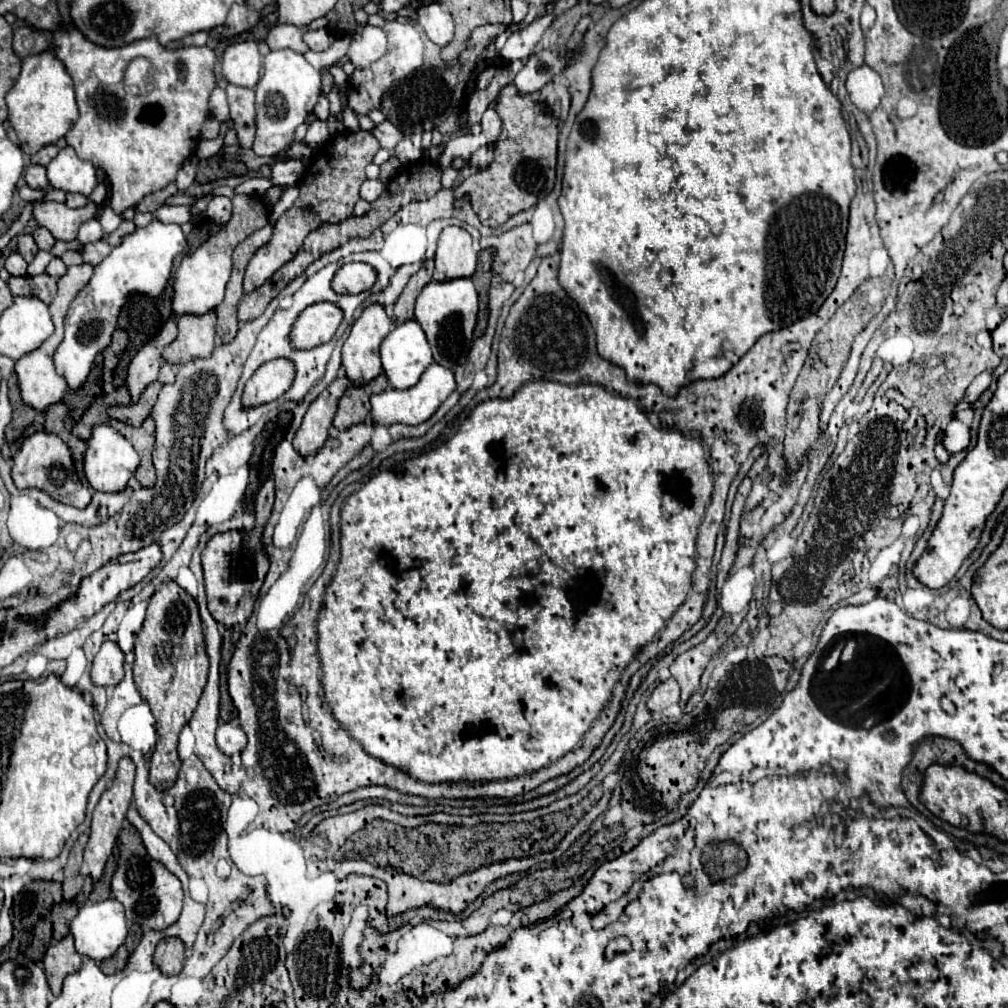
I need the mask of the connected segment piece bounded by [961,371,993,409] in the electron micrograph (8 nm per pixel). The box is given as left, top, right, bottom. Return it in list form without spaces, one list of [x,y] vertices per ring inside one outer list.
[[[987,371],[987,373],[981,373],[981,375],[977,375],[975,379],[973,379],[973,383],[969,385],[969,389],[967,389],[967,395],[963,397],[963,401],[961,401],[961,405],[963,405],[963,409],[965,407],[969,407],[973,401],[977,401],[977,397],[989,387],[989,383],[993,381],[993,375]]]

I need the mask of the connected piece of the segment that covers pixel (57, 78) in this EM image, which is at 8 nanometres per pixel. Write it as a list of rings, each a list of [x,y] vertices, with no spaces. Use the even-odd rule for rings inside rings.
[[[51,49],[23,59],[21,73],[13,89],[7,93],[5,101],[9,107],[11,127],[15,129],[19,147],[25,155],[33,155],[37,153],[37,149],[43,149],[49,143],[57,143],[61,137],[67,135],[67,131],[79,117],[73,79]]]

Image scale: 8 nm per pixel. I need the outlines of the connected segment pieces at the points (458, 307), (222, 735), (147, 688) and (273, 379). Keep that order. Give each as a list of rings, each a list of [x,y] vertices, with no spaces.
[[[453,279],[453,281],[431,281],[423,287],[415,305],[415,319],[427,335],[427,341],[433,351],[433,359],[439,365],[455,369],[467,361],[467,355],[473,345],[473,329],[477,321],[477,291],[471,279]]]
[[[221,723],[217,727],[217,747],[227,757],[239,755],[245,749],[245,745],[247,745],[247,737],[241,727],[237,727],[233,723]]]
[[[163,583],[159,591],[151,597],[143,629],[135,639],[133,653],[135,685],[141,697],[149,703],[157,727],[157,747],[151,757],[149,781],[155,789],[167,791],[175,785],[177,773],[181,769],[181,761],[177,755],[179,733],[197,709],[209,671],[197,603],[177,583]]]
[[[285,357],[267,361],[247,381],[245,391],[243,391],[243,405],[255,407],[255,405],[269,403],[269,401],[281,397],[285,391],[291,389],[295,371],[297,369],[295,369],[293,361],[289,361]]]

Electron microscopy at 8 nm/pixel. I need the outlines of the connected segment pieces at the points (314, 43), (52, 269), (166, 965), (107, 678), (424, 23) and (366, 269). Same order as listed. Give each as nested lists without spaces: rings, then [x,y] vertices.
[[[317,29],[317,31],[305,31],[303,41],[309,45],[311,51],[327,51],[333,45],[333,35],[329,35],[327,29]]]
[[[55,257],[49,265],[47,265],[47,269],[45,269],[45,273],[49,275],[49,277],[55,277],[55,279],[59,279],[59,277],[63,277],[65,275],[65,263],[59,259],[59,257]]]
[[[177,937],[163,939],[157,945],[153,963],[163,975],[179,975],[183,969],[183,961],[185,961],[185,945]]]
[[[103,643],[91,665],[91,681],[97,687],[115,687],[123,677],[123,651],[117,643]]]
[[[431,3],[427,7],[421,7],[417,11],[417,21],[419,25],[423,27],[425,35],[439,47],[445,47],[451,39],[453,39],[453,33],[455,33],[455,27],[453,27],[453,19],[451,19],[451,13],[439,5],[439,3]]]
[[[347,263],[333,277],[333,289],[337,293],[363,293],[377,281],[377,271],[365,263]]]

